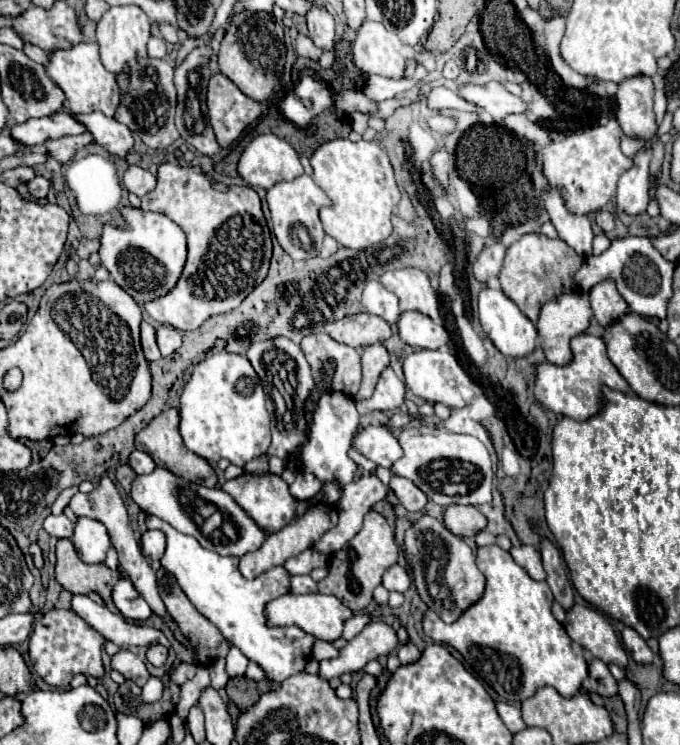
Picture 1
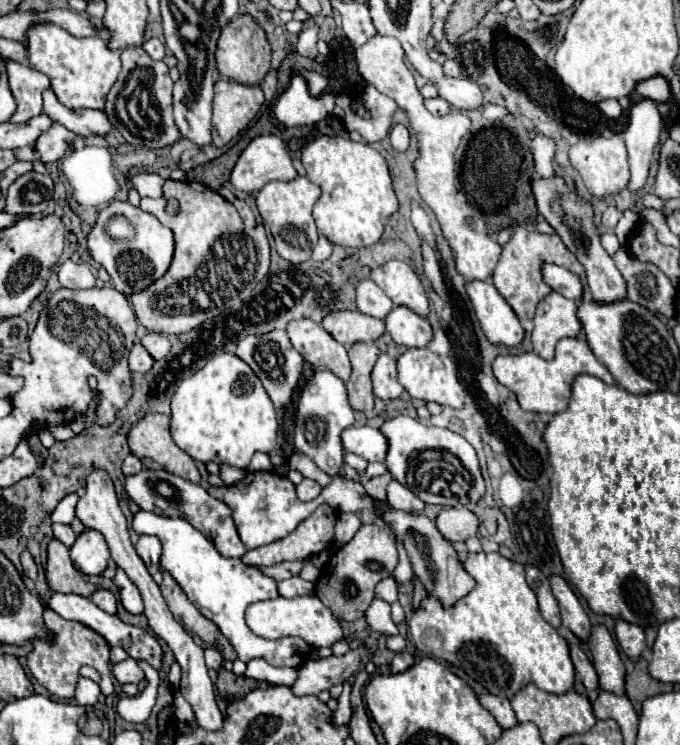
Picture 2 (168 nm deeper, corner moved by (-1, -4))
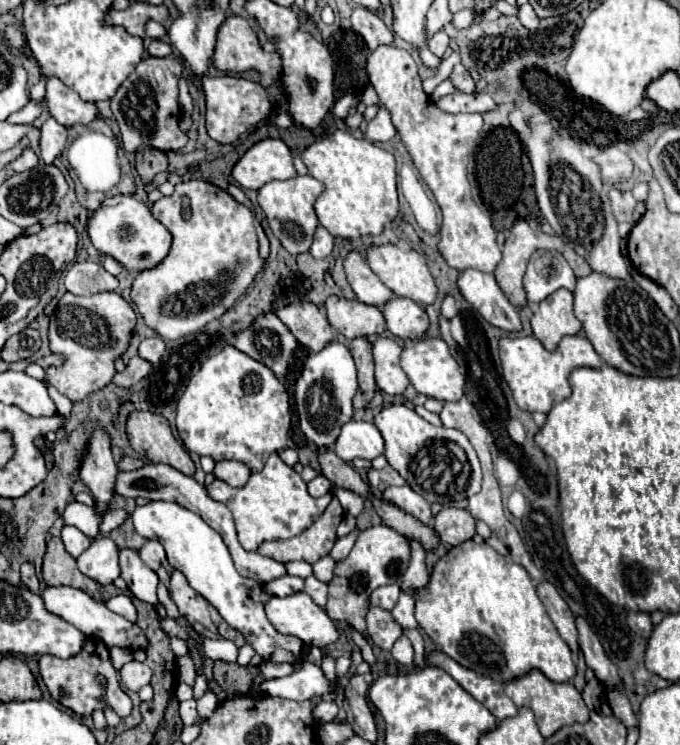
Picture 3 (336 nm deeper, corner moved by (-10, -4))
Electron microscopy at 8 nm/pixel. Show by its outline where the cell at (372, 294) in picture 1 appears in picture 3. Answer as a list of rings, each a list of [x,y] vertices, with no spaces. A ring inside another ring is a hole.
[[[350,252],[344,260],[346,276],[350,280],[356,298],[364,304],[384,308],[386,300],[394,298],[394,292],[380,282],[380,278],[370,270],[370,266],[360,258],[358,252]]]

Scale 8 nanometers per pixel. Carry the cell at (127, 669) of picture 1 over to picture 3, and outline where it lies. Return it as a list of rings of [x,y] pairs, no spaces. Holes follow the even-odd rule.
[[[132,660],[120,668],[120,678],[122,678],[124,686],[134,692],[138,692],[142,686],[146,686],[150,682],[150,676],[152,676],[150,668],[136,660]]]

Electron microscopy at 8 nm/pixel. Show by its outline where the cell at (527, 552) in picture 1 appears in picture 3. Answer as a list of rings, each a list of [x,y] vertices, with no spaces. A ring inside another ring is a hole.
[[[538,582],[536,592],[540,596],[540,600],[546,606],[546,612],[550,616],[550,620],[554,622],[554,626],[558,628],[560,636],[566,640],[566,644],[570,646],[572,652],[580,652],[578,648],[578,630],[574,626],[574,614],[570,612],[568,604],[562,600],[562,596],[558,594],[558,590],[554,588],[554,584],[550,582]]]

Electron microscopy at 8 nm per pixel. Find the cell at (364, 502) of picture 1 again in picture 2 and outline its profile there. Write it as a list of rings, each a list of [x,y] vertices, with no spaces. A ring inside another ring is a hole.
[[[385,472],[383,476],[377,476],[377,478],[371,478],[367,484],[365,484],[365,492],[369,496],[375,496],[375,498],[385,498],[385,488],[387,484],[393,480],[393,476],[389,472]]]

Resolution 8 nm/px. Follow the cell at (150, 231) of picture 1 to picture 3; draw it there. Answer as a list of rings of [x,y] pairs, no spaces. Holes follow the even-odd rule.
[[[124,194],[106,198],[102,206],[96,212],[92,212],[88,220],[88,236],[100,254],[112,256],[114,260],[118,260],[118,264],[122,264],[124,270],[132,274],[156,268],[168,256],[172,244],[168,228],[162,222],[154,220],[150,208],[142,200]],[[120,228],[128,230],[130,234],[120,236]]]

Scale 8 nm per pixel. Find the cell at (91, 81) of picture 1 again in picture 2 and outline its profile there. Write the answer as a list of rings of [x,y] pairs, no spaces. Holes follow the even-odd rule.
[[[39,22],[29,26],[27,52],[29,52],[29,66],[45,74],[61,104],[73,110],[77,108],[103,110],[105,96],[121,72],[121,58],[119,58],[121,50],[111,50],[107,40],[101,40],[97,36],[75,38],[67,30],[51,22]]]

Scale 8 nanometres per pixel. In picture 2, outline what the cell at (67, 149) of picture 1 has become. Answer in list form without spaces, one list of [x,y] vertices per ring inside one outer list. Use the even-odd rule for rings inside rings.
[[[51,124],[51,128],[37,138],[35,150],[39,152],[39,158],[43,164],[57,162],[65,154],[65,150],[73,144],[73,140],[75,140],[75,134],[69,132],[65,126]]]

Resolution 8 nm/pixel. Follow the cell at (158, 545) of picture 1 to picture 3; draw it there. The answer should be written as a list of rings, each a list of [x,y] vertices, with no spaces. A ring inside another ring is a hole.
[[[146,540],[146,544],[140,548],[140,558],[152,570],[166,566],[166,552],[158,540]]]

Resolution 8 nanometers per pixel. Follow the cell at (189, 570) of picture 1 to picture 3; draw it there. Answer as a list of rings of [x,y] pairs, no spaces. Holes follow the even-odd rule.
[[[148,502],[132,512],[132,520],[140,536],[160,540],[160,544],[166,550],[166,556],[170,558],[170,566],[186,576],[190,586],[220,612],[228,626],[242,632],[246,642],[252,644],[252,648],[262,660],[298,664],[304,658],[306,644],[296,636],[284,636],[276,632],[272,624],[266,620],[264,604],[272,596],[256,580],[238,574],[220,534],[212,530],[198,514],[172,502]]]

